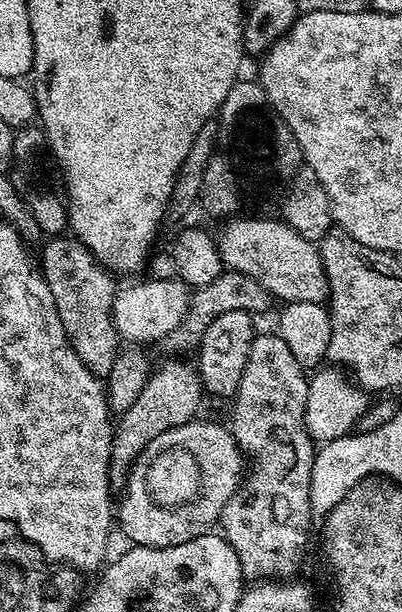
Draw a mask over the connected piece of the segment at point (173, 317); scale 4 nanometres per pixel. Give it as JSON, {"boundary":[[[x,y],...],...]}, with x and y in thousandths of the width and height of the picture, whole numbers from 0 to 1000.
{"boundary":[[[440,454],[425,458],[363,458],[356,464],[338,464],[328,471],[286,475],[284,492],[279,493],[279,526],[284,536],[294,541],[296,557],[318,560],[323,565],[353,565],[343,562],[383,562],[410,557],[418,546],[428,546],[428,539],[438,539],[438,533],[448,533],[448,526],[458,526],[458,520],[473,511],[473,487],[478,477],[458,459]]]}

